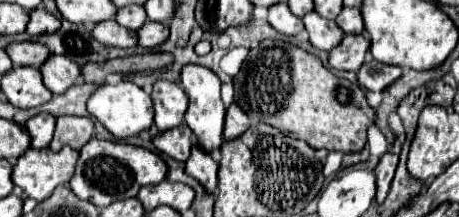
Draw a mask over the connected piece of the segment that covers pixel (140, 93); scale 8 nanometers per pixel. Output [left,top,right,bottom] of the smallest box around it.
[87,81,155,139]

